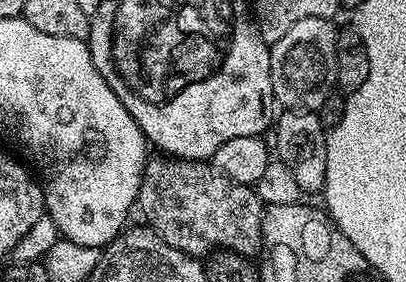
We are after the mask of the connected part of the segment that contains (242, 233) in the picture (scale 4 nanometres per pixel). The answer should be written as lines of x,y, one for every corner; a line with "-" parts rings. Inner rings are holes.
155,154
143,167
138,211
143,211
146,227
187,256
206,258
216,250
230,250
254,257
263,246
264,207
252,185
233,182
207,162

